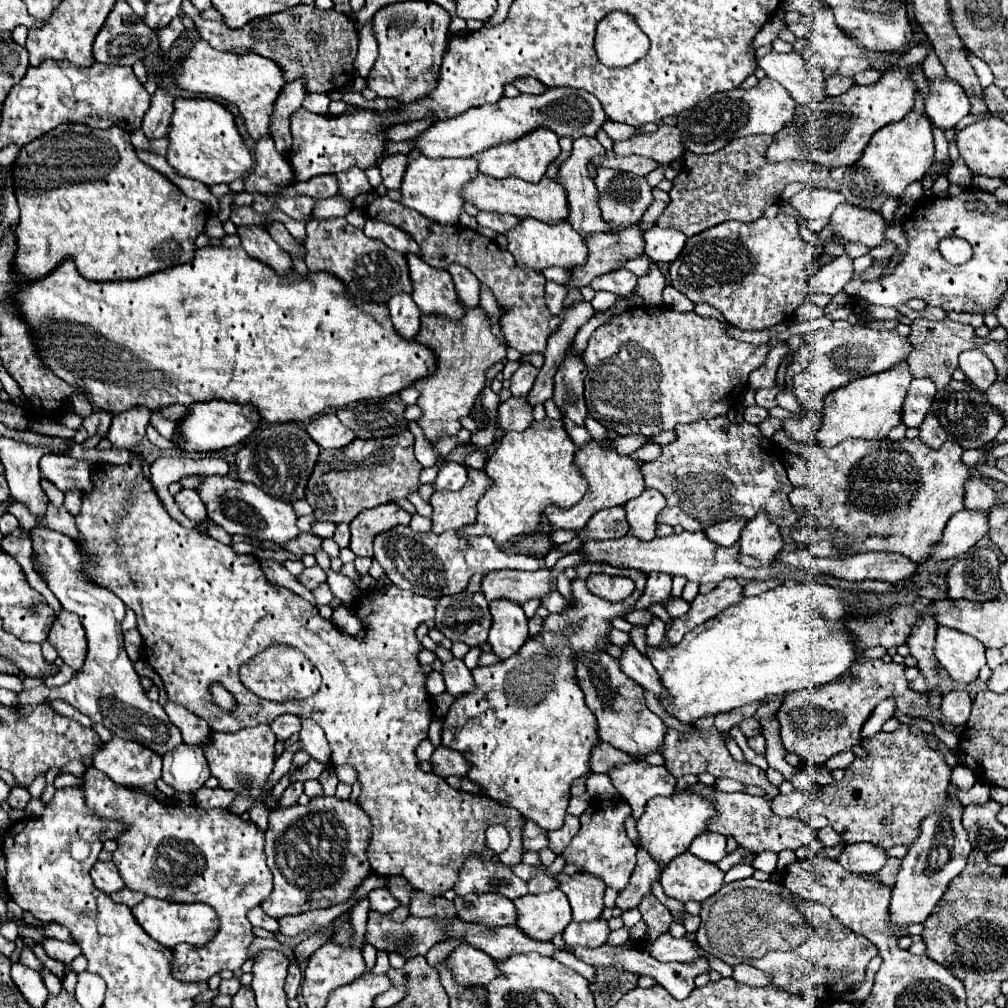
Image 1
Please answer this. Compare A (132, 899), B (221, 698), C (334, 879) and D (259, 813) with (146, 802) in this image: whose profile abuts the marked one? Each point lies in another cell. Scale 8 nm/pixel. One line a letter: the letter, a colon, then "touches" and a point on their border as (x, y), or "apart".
A: touches (136, 891)
B: apart
C: touches (268, 868)
D: touches (256, 826)

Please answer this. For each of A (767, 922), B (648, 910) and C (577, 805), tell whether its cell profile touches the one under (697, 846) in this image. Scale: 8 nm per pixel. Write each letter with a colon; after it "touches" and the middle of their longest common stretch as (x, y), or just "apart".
A: apart
B: apart
C: apart

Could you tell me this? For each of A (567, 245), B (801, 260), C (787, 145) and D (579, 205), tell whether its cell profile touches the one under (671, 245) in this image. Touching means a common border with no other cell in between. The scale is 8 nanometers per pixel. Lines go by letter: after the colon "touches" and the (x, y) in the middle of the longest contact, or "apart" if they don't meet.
A: apart
B: touches (679, 252)
C: apart
D: apart

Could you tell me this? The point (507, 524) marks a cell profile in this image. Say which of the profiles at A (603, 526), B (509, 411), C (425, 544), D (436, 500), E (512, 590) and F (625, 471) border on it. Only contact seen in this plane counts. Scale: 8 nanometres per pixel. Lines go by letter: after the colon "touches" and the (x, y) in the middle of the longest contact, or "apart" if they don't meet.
A: apart
B: touches (517, 430)
C: touches (495, 542)
D: touches (478, 499)
E: apart
F: touches (582, 495)

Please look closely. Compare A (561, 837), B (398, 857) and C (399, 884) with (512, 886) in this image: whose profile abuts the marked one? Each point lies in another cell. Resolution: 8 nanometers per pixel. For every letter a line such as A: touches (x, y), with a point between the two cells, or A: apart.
A: apart
B: touches (462, 863)
C: apart

